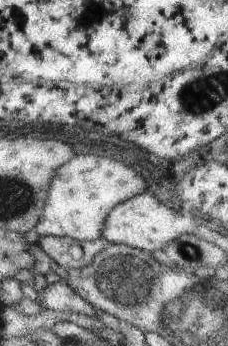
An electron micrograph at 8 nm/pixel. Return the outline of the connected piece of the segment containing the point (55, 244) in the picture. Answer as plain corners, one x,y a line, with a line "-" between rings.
35,235
34,244
40,247
57,265
61,265
66,270
83,269
89,265
95,256
103,249
109,248
109,241
105,238
97,241
73,241
69,238
60,238
53,236

